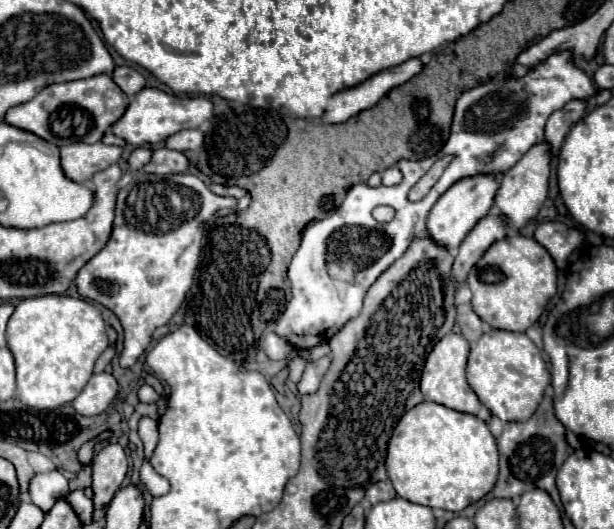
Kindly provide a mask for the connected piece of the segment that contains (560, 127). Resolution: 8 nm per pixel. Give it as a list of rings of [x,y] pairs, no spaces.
[[[573,100],[549,116],[545,126],[545,142],[549,144],[551,154],[555,154],[561,148],[567,132],[575,122],[583,118],[583,114],[585,114],[585,102]]]

